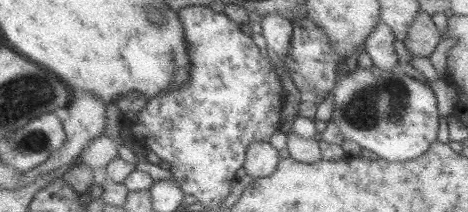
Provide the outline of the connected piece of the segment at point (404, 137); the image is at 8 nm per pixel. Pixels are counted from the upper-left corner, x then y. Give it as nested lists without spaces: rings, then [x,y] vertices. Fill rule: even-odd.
[[[373,66],[371,69],[357,68],[347,70],[340,79],[336,81],[334,90],[334,111],[332,111],[332,122],[340,128],[345,138],[359,144],[362,149],[371,150],[384,160],[390,162],[404,162],[414,160],[422,156],[438,138],[438,107],[436,107],[436,95],[430,85],[422,83],[414,77],[403,73],[398,66],[393,70],[384,70]]]

